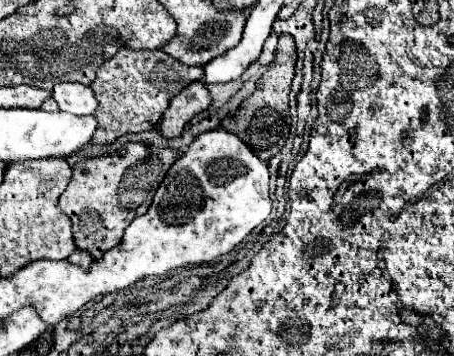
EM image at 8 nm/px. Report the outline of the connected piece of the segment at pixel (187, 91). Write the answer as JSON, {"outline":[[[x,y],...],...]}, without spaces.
{"outline":[[[197,80],[193,84],[189,84],[187,88],[183,88],[183,92],[179,92],[177,96],[171,98],[169,108],[163,114],[163,120],[159,124],[159,130],[163,132],[163,136],[167,138],[175,138],[181,136],[185,130],[185,124],[199,112],[207,110],[209,104],[213,102],[207,86]]]}

